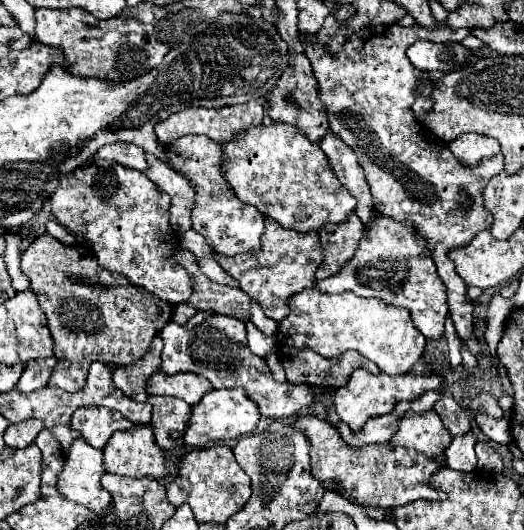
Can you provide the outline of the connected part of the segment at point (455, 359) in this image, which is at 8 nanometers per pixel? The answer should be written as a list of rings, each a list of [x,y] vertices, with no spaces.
[[[447,315],[445,321],[445,332],[444,336],[446,337],[448,347],[449,347],[449,359],[452,370],[457,370],[462,362],[462,356],[460,353],[460,339],[456,333],[453,321],[450,315]]]

